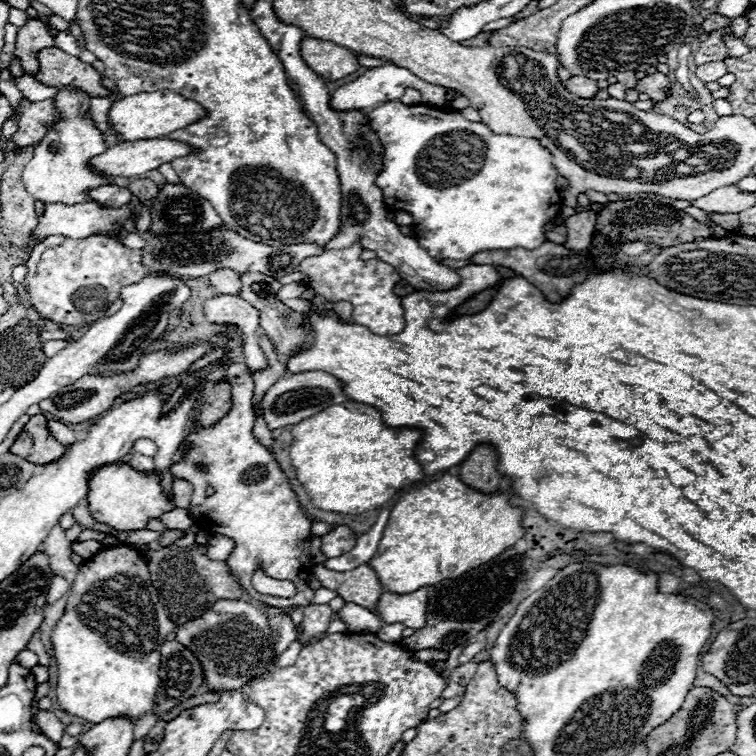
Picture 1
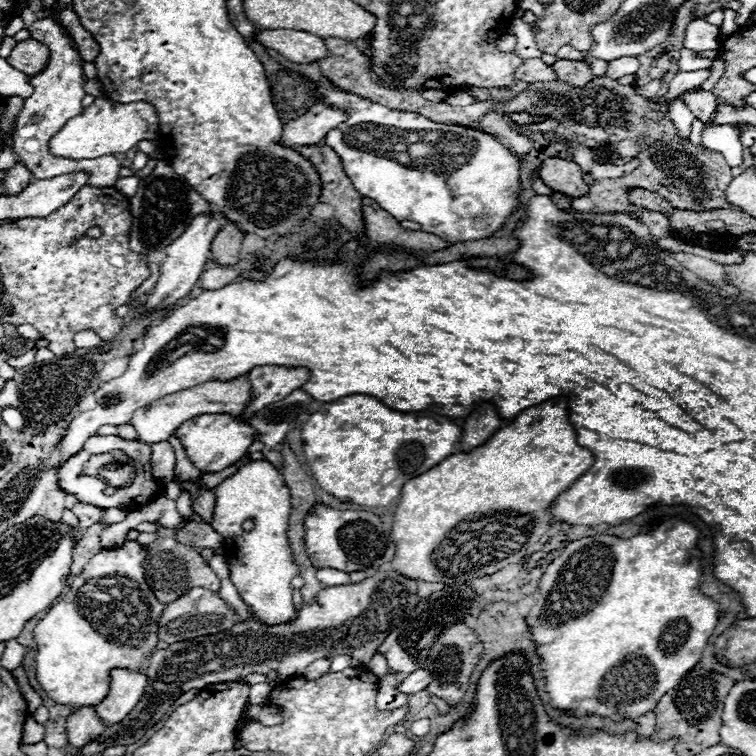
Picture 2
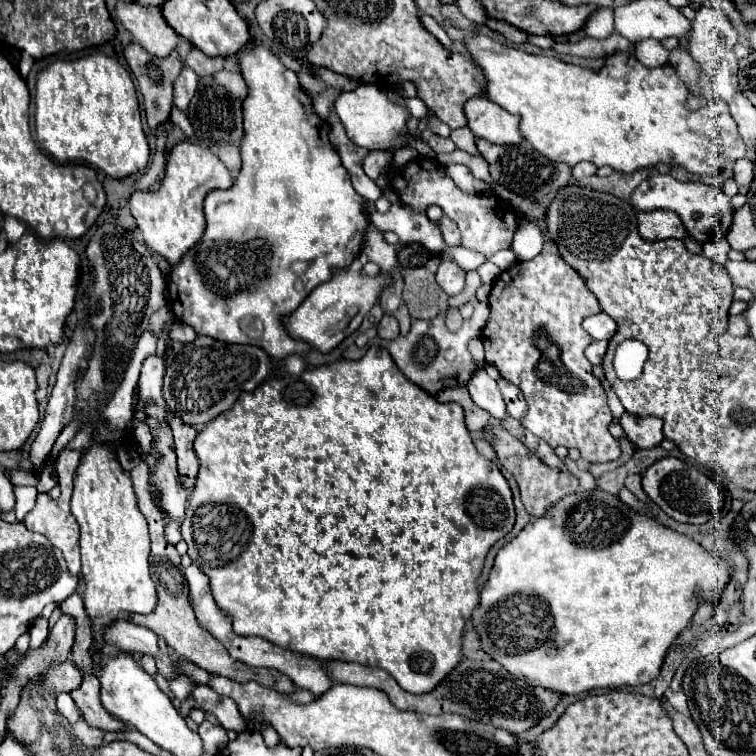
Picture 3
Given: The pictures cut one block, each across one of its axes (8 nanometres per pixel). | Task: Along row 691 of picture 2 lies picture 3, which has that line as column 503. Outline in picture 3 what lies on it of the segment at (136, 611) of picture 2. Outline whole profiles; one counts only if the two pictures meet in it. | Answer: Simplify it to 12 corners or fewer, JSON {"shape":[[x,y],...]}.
{"shape":[[464,38],[484,96],[552,162],[744,158],[728,104],[688,110],[634,50],[594,72]]}

